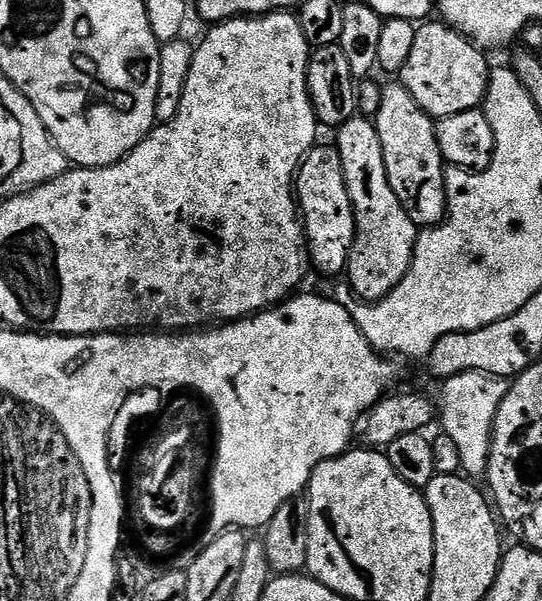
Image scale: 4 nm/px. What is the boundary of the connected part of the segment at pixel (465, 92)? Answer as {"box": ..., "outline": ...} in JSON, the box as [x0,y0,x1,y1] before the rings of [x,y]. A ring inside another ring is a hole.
{"box":[401,20,492,119],"outline":[[[427,20],[415,31],[413,49],[409,61],[401,72],[405,88],[417,100],[417,104],[432,119],[457,116],[457,112],[469,112],[482,107],[487,97],[487,84],[491,81],[492,67],[487,66],[488,55],[471,39],[459,34],[442,20]]]}

